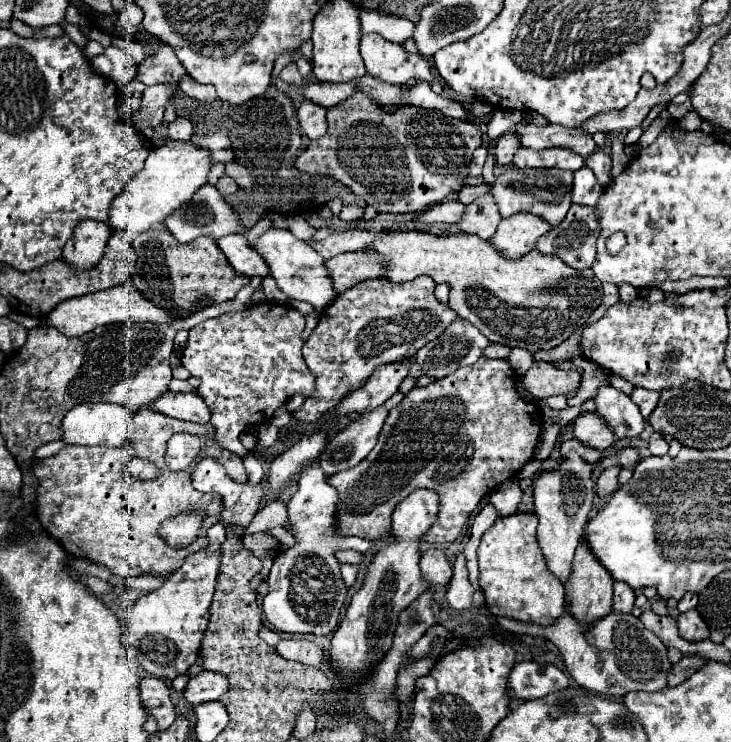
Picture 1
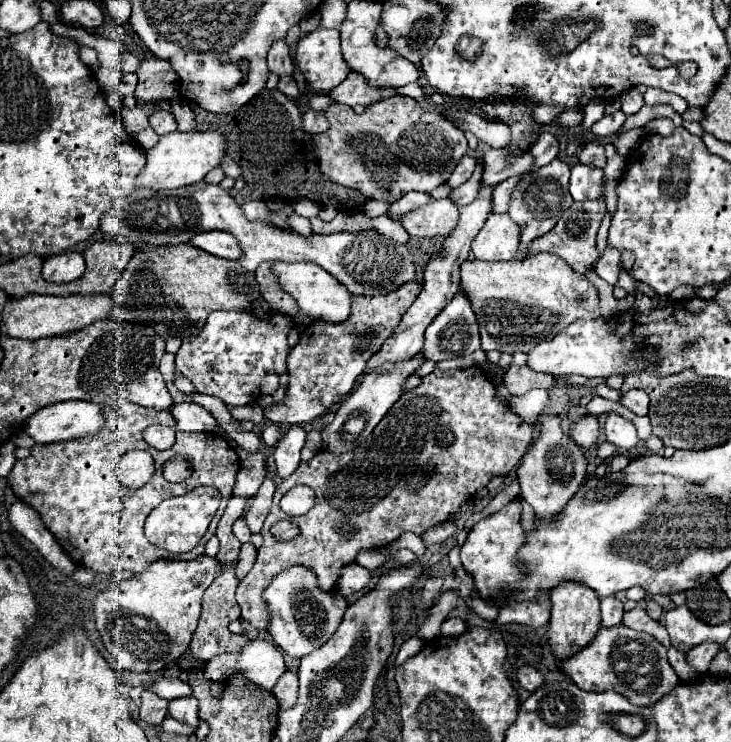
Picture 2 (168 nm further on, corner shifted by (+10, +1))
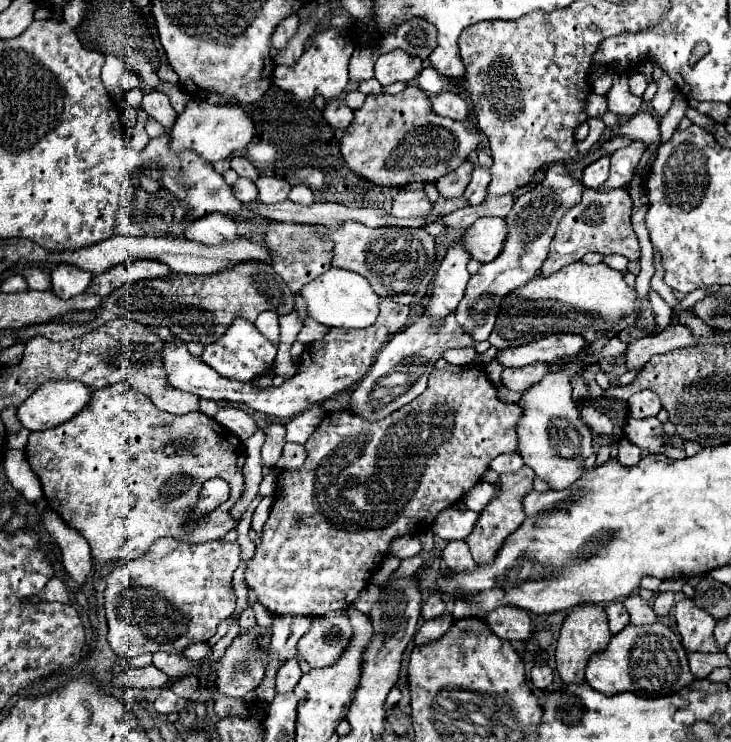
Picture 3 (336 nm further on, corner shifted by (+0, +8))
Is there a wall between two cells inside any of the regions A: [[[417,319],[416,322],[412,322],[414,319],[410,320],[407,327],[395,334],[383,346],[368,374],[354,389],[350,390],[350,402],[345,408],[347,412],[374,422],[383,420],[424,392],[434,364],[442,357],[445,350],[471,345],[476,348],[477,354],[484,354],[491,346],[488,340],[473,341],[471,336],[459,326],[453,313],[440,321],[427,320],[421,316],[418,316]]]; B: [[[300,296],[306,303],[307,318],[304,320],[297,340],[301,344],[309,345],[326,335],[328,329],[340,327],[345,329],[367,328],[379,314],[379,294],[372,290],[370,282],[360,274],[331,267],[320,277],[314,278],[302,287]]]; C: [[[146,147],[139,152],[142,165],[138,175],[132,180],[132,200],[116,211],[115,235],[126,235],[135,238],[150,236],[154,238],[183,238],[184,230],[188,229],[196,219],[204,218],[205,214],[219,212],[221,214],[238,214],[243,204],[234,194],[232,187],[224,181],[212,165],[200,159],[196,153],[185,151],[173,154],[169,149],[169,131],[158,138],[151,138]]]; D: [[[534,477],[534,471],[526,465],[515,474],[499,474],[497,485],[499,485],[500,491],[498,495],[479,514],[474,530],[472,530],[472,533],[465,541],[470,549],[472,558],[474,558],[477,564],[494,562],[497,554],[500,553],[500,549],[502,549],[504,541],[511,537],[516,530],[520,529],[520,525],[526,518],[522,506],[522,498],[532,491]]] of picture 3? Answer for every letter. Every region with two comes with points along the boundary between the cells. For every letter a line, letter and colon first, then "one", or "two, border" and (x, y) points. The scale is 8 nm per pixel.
A: one
B: two, border (307, 318), (311, 317), (328, 328)
C: one
D: one

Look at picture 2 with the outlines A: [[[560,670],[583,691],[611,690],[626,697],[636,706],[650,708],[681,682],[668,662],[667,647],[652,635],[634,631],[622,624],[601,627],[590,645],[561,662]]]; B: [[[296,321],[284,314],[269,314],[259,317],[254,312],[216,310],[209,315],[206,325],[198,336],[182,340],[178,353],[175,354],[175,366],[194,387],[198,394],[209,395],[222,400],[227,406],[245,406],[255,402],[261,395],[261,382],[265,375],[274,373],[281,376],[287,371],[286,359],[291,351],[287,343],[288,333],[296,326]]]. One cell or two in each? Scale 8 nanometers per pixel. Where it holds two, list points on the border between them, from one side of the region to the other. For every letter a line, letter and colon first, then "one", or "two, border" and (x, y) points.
A: one
B: one

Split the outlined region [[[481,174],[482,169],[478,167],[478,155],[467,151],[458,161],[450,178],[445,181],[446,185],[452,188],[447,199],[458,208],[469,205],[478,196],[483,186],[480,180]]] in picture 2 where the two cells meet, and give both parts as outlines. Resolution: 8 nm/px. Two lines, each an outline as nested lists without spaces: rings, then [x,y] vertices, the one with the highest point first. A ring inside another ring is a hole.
[[[467,151],[467,153],[462,156],[461,160],[458,161],[454,171],[450,174],[450,178],[445,181],[446,185],[449,185],[451,188],[462,185],[462,183],[468,181],[468,179],[472,177],[472,174],[477,167],[478,155]]]
[[[477,167],[472,174],[472,177],[459,185],[458,187],[452,188],[450,195],[448,195],[449,201],[452,201],[458,208],[464,205],[469,205],[471,201],[474,201],[475,197],[478,196],[480,188],[483,186],[480,180],[482,174],[481,167]]]

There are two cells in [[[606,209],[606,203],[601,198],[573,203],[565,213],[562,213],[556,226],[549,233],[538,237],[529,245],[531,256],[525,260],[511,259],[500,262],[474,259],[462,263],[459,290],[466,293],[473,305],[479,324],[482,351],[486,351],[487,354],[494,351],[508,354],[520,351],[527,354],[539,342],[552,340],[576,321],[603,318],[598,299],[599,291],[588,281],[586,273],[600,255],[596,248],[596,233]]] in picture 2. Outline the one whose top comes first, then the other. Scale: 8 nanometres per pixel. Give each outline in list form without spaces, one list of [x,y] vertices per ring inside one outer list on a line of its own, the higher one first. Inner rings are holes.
[[[601,198],[573,203],[565,213],[562,213],[556,226],[549,233],[538,237],[533,244],[529,245],[529,252],[531,254],[539,252],[554,254],[566,261],[566,264],[570,265],[576,273],[586,275],[592,263],[596,262],[600,255],[596,248],[596,233],[598,233],[606,209],[606,203]]]
[[[539,252],[536,254],[531,254],[525,260],[517,261],[516,259],[511,259],[510,261],[482,261],[474,259],[473,261],[465,261],[461,265],[460,269],[461,275],[461,287],[460,291],[464,291],[466,296],[469,298],[471,305],[473,305],[474,314],[476,314],[479,333],[481,337],[481,350],[488,352],[498,351],[499,353],[516,353],[517,351],[527,354],[528,351],[534,349],[535,345],[539,342],[550,341],[552,338],[558,336],[560,332],[565,331],[568,325],[581,320],[593,320],[597,318],[603,318],[602,311],[600,311],[600,299],[598,299],[598,289],[588,279],[586,275],[582,273],[576,273],[574,269],[570,268],[570,265],[566,264],[566,261],[560,259],[560,257],[554,254]]]

